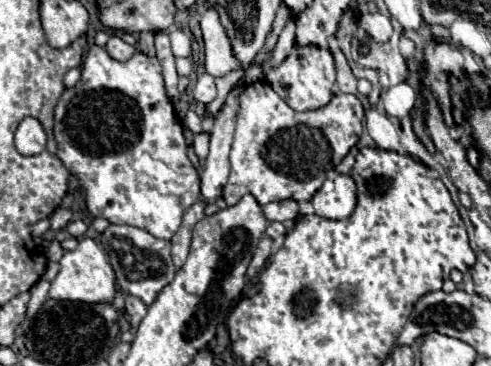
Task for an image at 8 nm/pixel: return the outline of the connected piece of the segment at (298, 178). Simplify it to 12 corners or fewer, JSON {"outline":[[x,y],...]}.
{"outline":[[250,84],[222,198],[310,200],[358,142],[352,94],[292,110]]}

